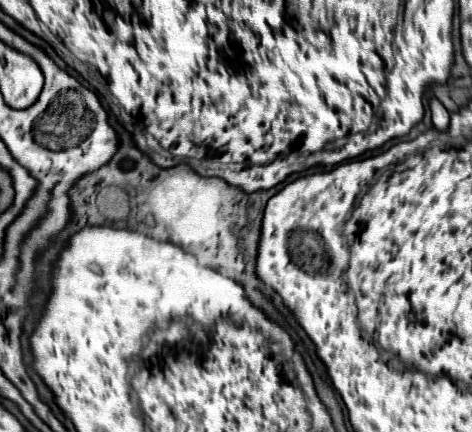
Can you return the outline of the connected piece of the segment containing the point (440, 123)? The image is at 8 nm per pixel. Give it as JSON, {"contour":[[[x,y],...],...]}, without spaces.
{"contour":[[[430,99],[430,113],[432,113],[432,123],[436,129],[448,129],[448,121],[450,121],[450,115],[446,111],[446,107],[438,101],[438,99]]]}

